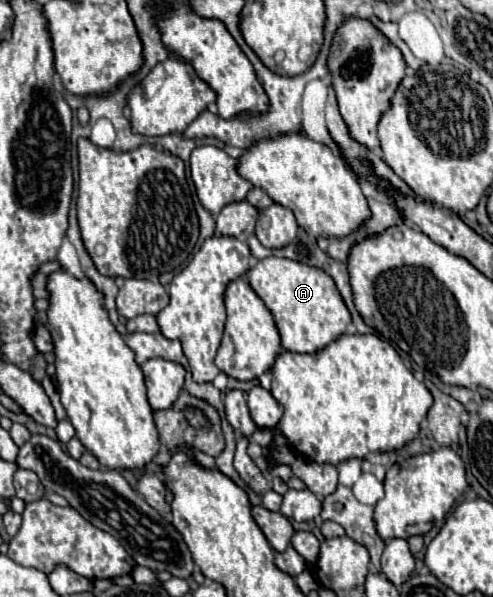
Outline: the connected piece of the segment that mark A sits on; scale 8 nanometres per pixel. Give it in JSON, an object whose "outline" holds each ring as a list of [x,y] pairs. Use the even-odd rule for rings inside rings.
{"outline":[[[266,257],[246,273],[246,279],[274,315],[282,347],[286,351],[318,353],[332,341],[338,341],[352,321],[350,311],[332,277],[316,267],[300,265],[290,259]]]}

